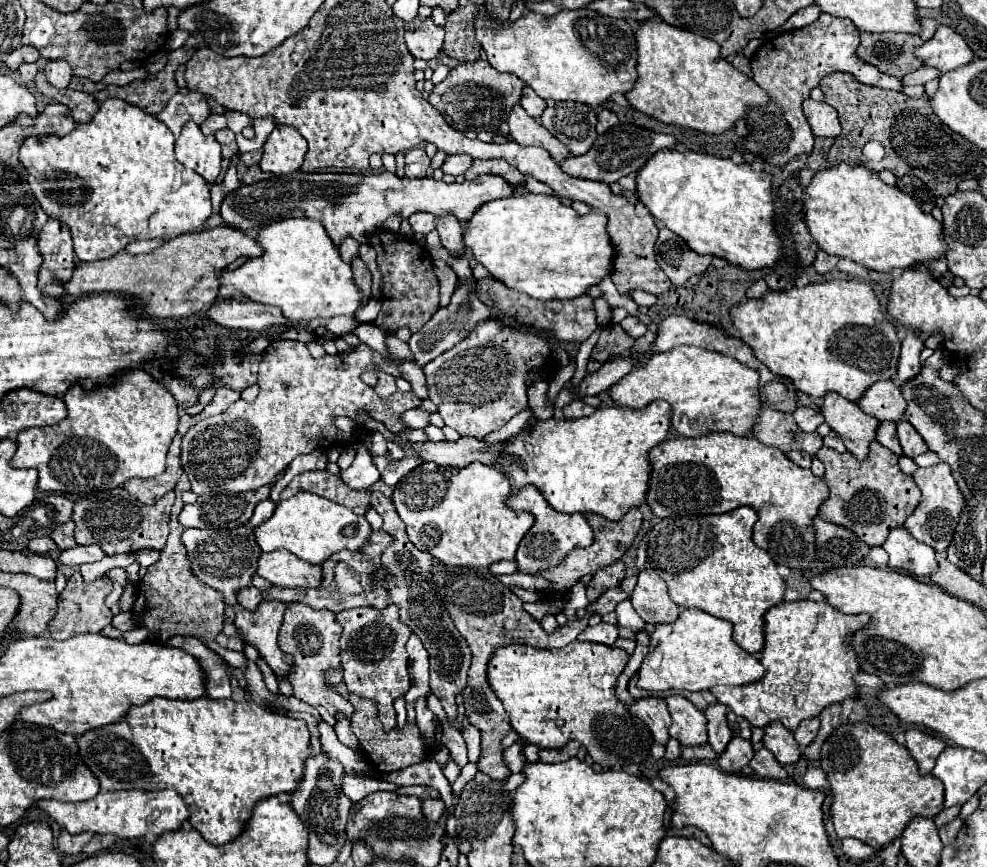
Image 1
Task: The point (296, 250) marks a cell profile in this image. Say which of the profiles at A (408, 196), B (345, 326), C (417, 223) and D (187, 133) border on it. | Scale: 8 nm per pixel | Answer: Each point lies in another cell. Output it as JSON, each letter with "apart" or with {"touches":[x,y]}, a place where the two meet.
{"A":{"touches":[305,217]},"B":{"touches":[329,318]},"C":"apart","D":"apart"}

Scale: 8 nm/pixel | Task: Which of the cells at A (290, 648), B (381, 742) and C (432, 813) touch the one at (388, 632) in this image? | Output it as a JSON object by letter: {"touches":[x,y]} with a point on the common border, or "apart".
{"A":{"touches":[339,642]},"B":{"touches":[369,699]},"C":"apart"}

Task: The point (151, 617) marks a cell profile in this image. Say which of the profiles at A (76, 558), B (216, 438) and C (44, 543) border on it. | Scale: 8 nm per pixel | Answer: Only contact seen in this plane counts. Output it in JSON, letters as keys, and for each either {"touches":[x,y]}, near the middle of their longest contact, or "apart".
{"A":"apart","B":{"touches":[187,478]},"C":"apart"}

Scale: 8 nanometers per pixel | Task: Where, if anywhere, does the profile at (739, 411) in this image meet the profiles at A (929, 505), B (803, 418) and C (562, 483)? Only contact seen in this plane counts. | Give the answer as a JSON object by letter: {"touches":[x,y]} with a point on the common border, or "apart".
{"A":"apart","B":"apart","C":{"touches":[647,404]}}

